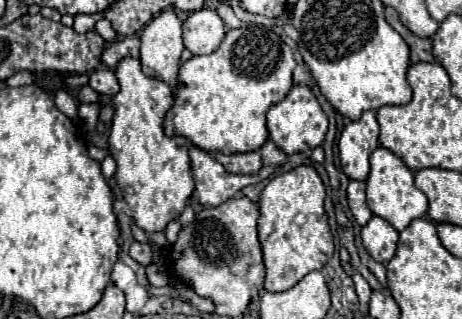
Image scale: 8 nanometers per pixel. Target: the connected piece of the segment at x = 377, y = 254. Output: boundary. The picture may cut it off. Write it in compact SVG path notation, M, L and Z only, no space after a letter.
M373 216L363 228L361 228L361 242L371 254L373 260L387 264L391 256L395 254L399 240L399 232L381 216Z

